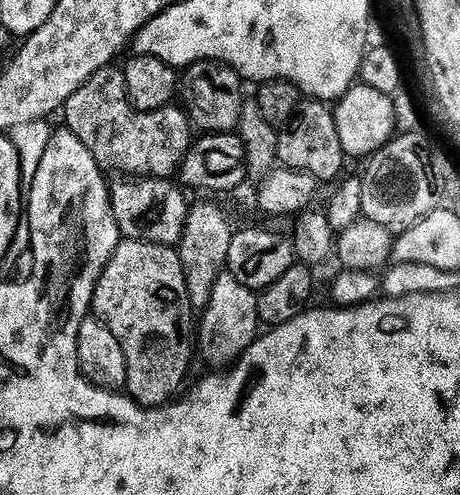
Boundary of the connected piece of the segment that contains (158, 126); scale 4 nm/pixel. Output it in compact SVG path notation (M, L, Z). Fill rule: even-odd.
M111 68L94 74L67 100L65 124L73 135L87 145L101 164L110 163L126 175L165 179L179 170L194 143L189 114L179 106L169 105L156 111L142 112L129 104L120 105L114 91Z

